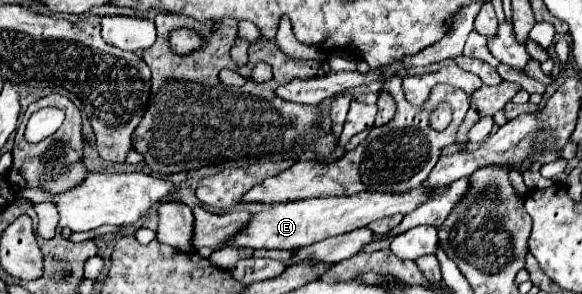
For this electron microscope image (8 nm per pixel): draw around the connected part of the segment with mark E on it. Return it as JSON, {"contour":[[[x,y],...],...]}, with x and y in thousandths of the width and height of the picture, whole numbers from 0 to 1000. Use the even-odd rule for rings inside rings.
{"contour":[[[730,626],[689,653],[689,660],[665,660],[665,653],[624,653],[607,667],[548,667],[548,673],[524,673],[490,694],[473,694],[455,707],[452,721],[438,728],[438,748],[424,762],[404,816],[397,816],[397,837],[431,837],[431,844],[469,844],[469,850],[507,850],[531,830],[541,830],[548,816],[582,803],[613,776],[624,776],[637,762],[641,748],[675,735],[675,728],[703,728],[723,694],[737,687],[744,673],[744,646]]]}

